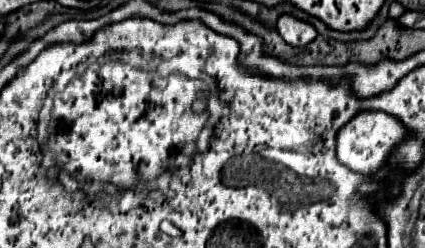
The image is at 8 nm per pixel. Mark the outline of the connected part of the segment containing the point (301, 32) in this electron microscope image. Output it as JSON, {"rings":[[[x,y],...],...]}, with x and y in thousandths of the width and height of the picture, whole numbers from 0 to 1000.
{"rings":[[[661,65],[652,89],[652,129],[680,185],[722,185],[741,161],[746,129],[722,89],[708,89],[689,65]]]}

